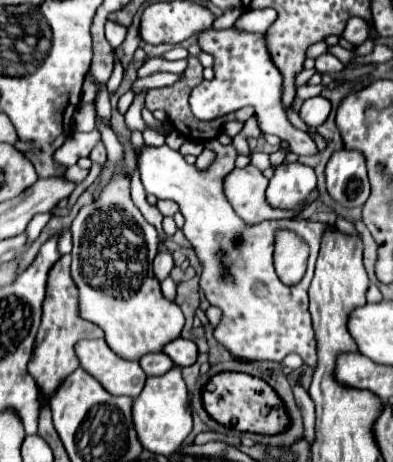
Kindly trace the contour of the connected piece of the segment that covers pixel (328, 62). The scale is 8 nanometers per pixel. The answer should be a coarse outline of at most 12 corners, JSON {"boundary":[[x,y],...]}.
{"boundary":[[319,55],[315,69],[319,73],[341,71],[343,63],[335,55]]}

